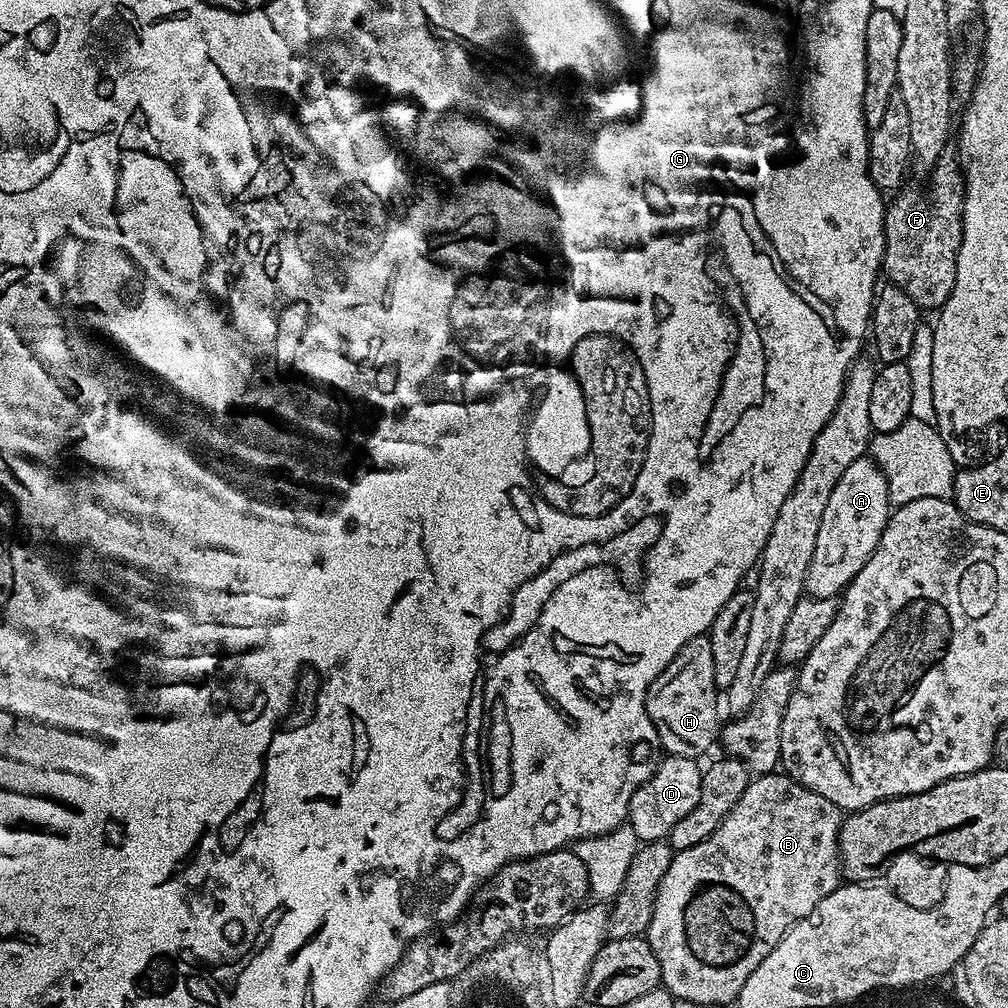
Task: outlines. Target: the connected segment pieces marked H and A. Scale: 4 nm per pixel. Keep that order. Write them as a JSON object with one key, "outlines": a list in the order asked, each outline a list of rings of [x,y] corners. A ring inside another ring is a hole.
{"outlines":[[[[707,635],[696,636],[678,650],[670,666],[648,688],[646,710],[658,730],[660,747],[667,755],[700,758],[703,752],[711,750],[712,743],[717,743],[722,719],[716,695],[714,650],[710,650]]],[[[867,455],[858,458],[858,462],[853,462],[842,473],[822,513],[818,543],[814,545],[814,558],[810,560],[804,583],[807,595],[830,598],[843,593],[858,570],[866,566],[870,554],[874,554],[893,507],[888,497],[886,474],[882,474],[882,470]]]]}

